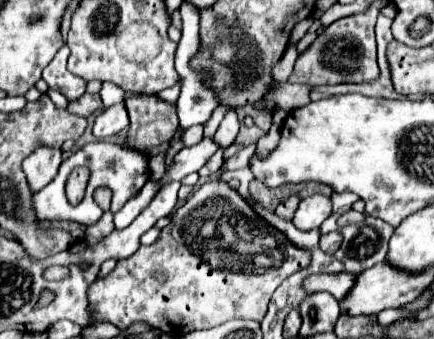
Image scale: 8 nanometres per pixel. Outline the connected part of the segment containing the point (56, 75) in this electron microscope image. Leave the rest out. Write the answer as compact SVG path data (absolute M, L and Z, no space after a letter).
M65 45L55 57L53 61L43 69L43 79L47 81L47 85L51 89L57 89L61 91L67 99L75 101L79 99L83 93L85 93L85 87L87 87L87 81L69 73L67 69L67 57L69 57L69 47Z

